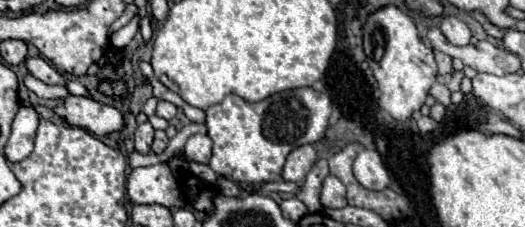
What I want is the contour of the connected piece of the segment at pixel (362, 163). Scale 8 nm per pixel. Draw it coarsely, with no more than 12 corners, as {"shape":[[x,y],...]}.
{"shape":[[362,150],[354,160],[356,180],[370,190],[390,184],[378,152]]}

